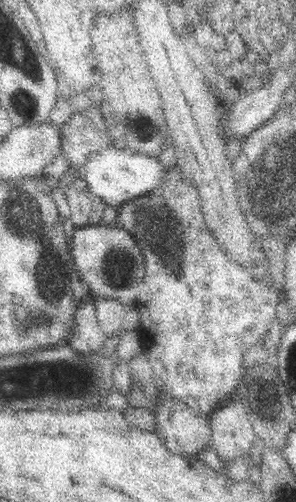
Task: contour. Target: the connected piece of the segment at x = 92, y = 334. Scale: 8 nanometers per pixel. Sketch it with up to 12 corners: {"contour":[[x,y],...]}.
{"contour":[[81,293],[64,344],[81,352],[102,347],[96,297]]}

